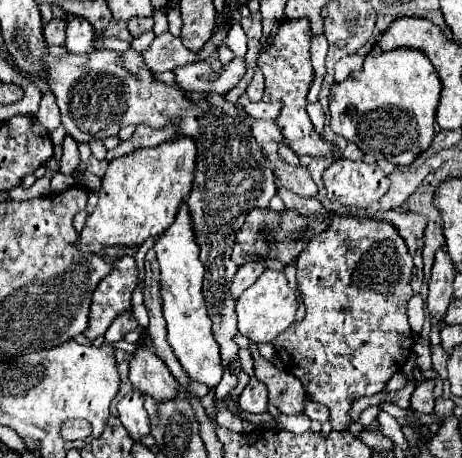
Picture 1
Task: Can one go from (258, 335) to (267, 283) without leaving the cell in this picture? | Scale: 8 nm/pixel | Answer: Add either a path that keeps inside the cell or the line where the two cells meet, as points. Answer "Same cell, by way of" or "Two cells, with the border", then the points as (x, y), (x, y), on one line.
Same cell, by way of (262, 329)

